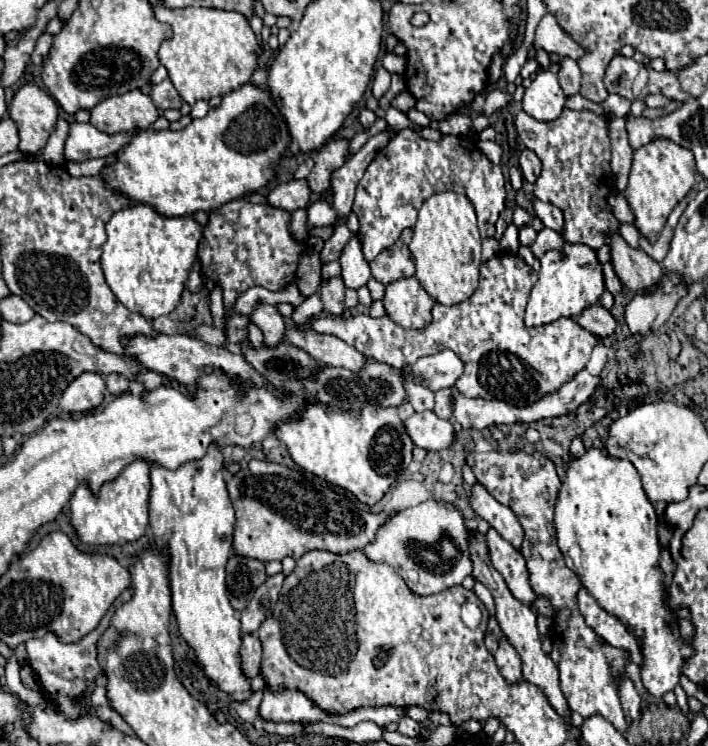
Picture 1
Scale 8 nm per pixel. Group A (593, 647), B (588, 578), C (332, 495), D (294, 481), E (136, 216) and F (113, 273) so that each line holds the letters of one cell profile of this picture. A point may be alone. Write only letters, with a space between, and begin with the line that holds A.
A
B
C D
E F

